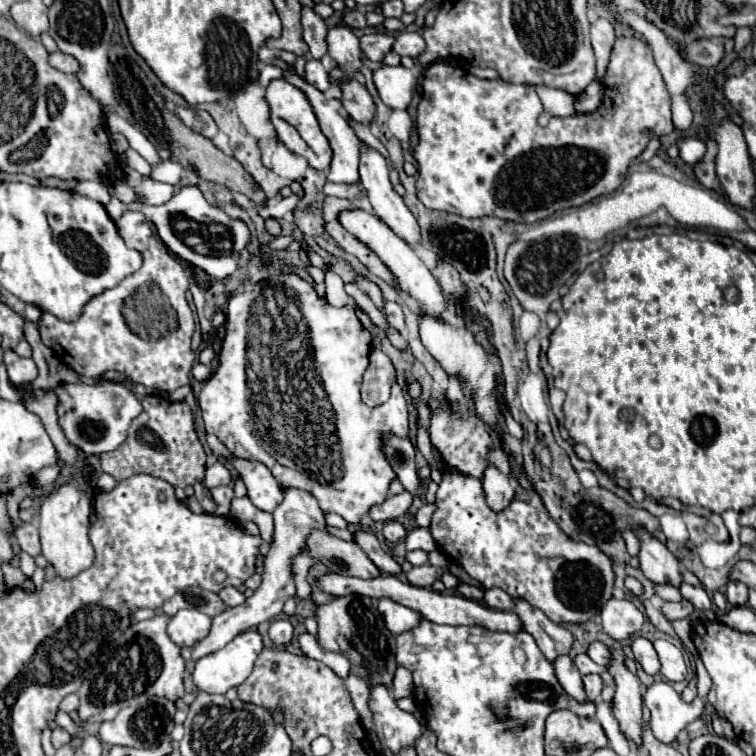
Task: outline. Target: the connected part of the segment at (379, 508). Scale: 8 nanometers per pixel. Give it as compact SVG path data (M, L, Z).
M403 491L399 495L389 495L383 503L379 505L373 505L369 509L369 517L373 521L389 521L389 519L397 519L401 517L403 513L409 511L411 507L411 501L413 501L413 495L409 491Z

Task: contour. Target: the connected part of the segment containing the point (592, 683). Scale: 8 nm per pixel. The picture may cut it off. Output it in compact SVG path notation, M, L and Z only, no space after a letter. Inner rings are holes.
M585 675L583 677L583 687L585 687L585 693L587 693L587 699L589 701L595 701L599 695L601 695L601 677L599 675Z

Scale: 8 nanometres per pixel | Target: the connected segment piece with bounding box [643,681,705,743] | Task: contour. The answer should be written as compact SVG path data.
M655 681L647 687L643 705L651 711L649 727L661 743L673 743L679 731L705 711L701 697L695 697L693 703L685 703L681 695L665 681Z

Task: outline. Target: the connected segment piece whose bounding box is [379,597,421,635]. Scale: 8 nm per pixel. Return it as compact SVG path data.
M387 597L379 599L379 613L385 619L387 629L393 635L399 635L401 631L409 631L409 627L417 625L417 619L421 619L421 615L405 605L399 605Z

